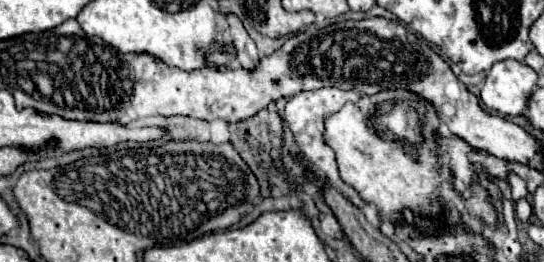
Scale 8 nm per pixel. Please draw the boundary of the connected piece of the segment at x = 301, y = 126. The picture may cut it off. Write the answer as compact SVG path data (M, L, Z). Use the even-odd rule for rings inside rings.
M319 88L319 90L311 90L311 92L299 92L293 98L289 98L289 102L285 106L285 122L289 124L291 132L295 134L295 140L299 142L303 156L307 156L321 170L325 170L329 182L341 194L345 194L357 208L363 208L365 204L361 202L361 198L357 196L357 192L349 190L349 186L345 186L345 182L341 182L341 178L337 174L337 162L333 158L333 150L329 150L329 146L325 146L325 142L321 142L321 122L325 120L325 114L333 114L333 112L341 110L343 104L357 102L357 98L359 98L359 94L355 94L351 90L339 90L339 88Z

